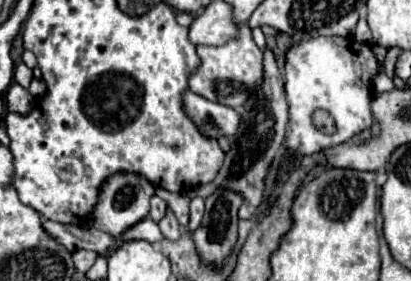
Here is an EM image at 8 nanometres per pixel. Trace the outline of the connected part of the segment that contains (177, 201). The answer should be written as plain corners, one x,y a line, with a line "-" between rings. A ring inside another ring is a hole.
158,189
156,193
168,203
168,207
170,207
172,213
176,215
178,223
180,223
182,227
188,227
188,205
190,205
190,199
188,199
184,193
170,193
170,191
166,191
166,189

